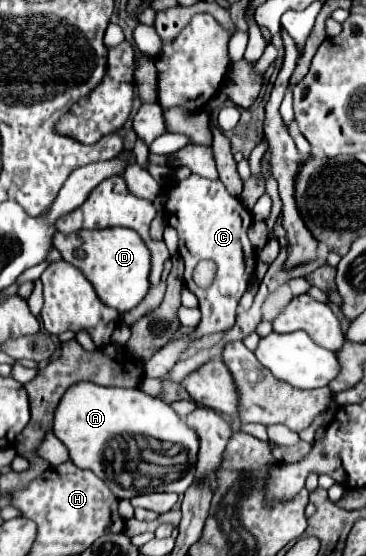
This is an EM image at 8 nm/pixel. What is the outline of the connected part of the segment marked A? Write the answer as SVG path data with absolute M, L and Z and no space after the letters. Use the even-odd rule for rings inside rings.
M80 382L76 386L70 386L60 400L60 406L54 414L54 434L56 438L68 448L70 460L80 466L82 470L92 470L102 482L108 482L108 488L118 498L132 498L140 492L176 492L184 494L186 488L194 480L196 470L196 456L198 456L198 436L194 430L190 430L178 414L160 398L154 398L150 394L144 394L140 388L106 388L92 382ZM138 438L138 456L132 456L132 442ZM144 438L154 438L158 444L158 450L152 446L140 444Z

